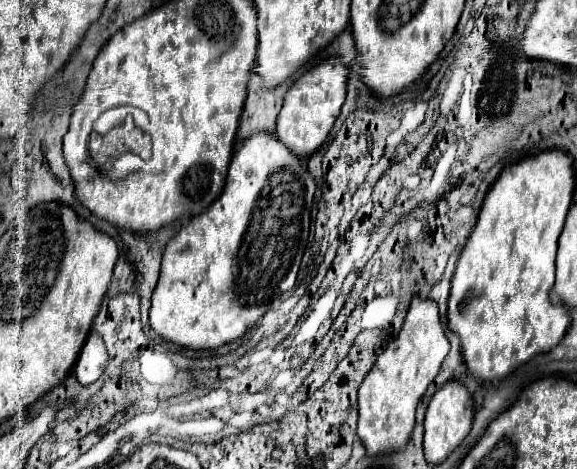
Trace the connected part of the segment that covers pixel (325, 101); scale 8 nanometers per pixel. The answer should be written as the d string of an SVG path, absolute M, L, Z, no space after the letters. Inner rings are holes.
M332 57L294 81L294 85L288 89L284 97L284 105L276 125L278 139L290 151L306 157L312 155L326 141L336 117L340 115L340 107L346 99L346 79L348 79L348 67L340 59Z

